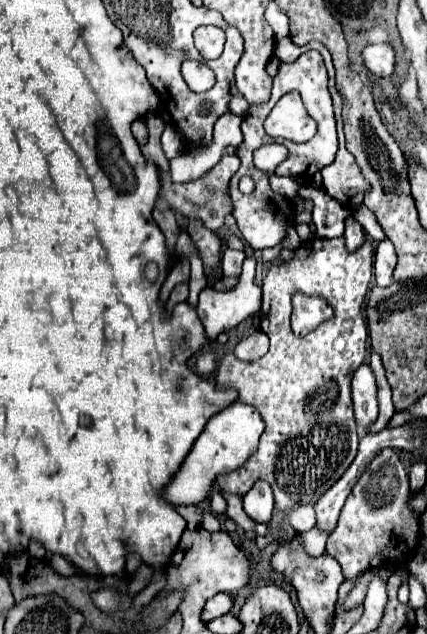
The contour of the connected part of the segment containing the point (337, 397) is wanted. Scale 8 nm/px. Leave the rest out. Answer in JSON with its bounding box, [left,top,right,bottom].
[216,237,372,511]

